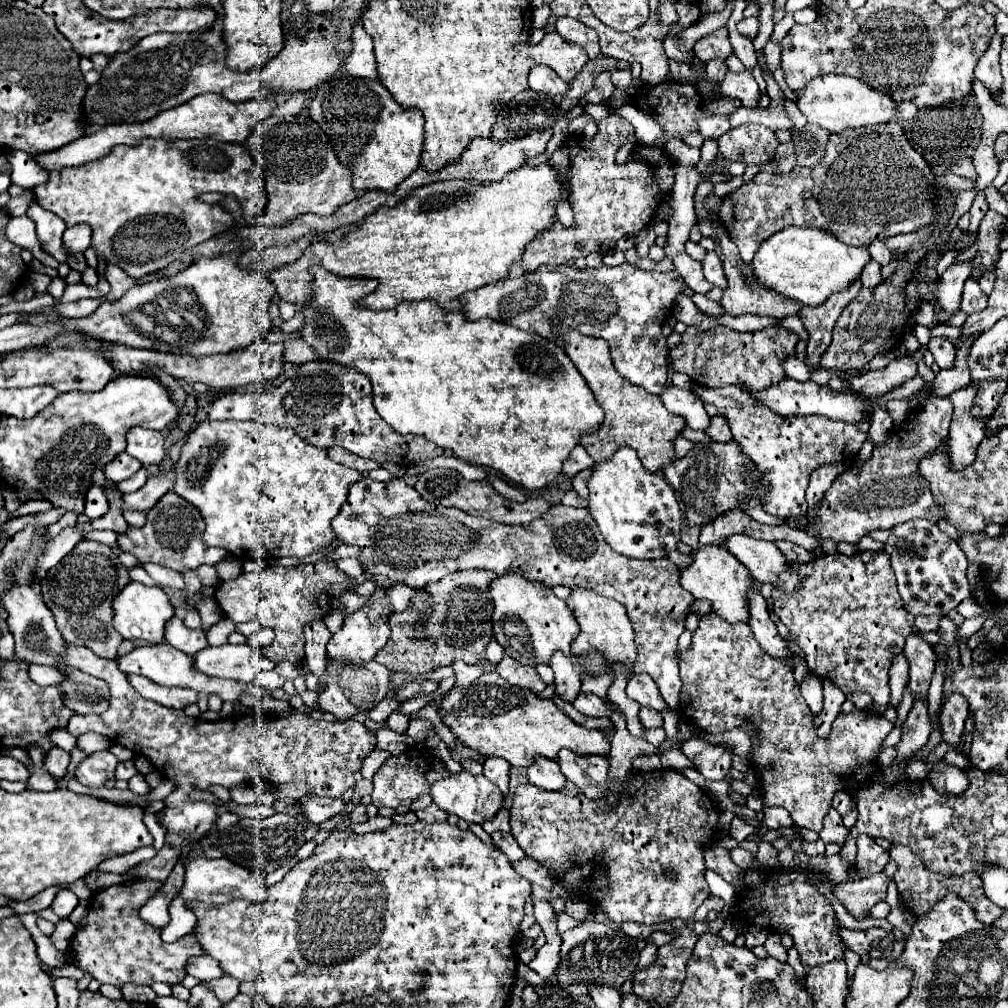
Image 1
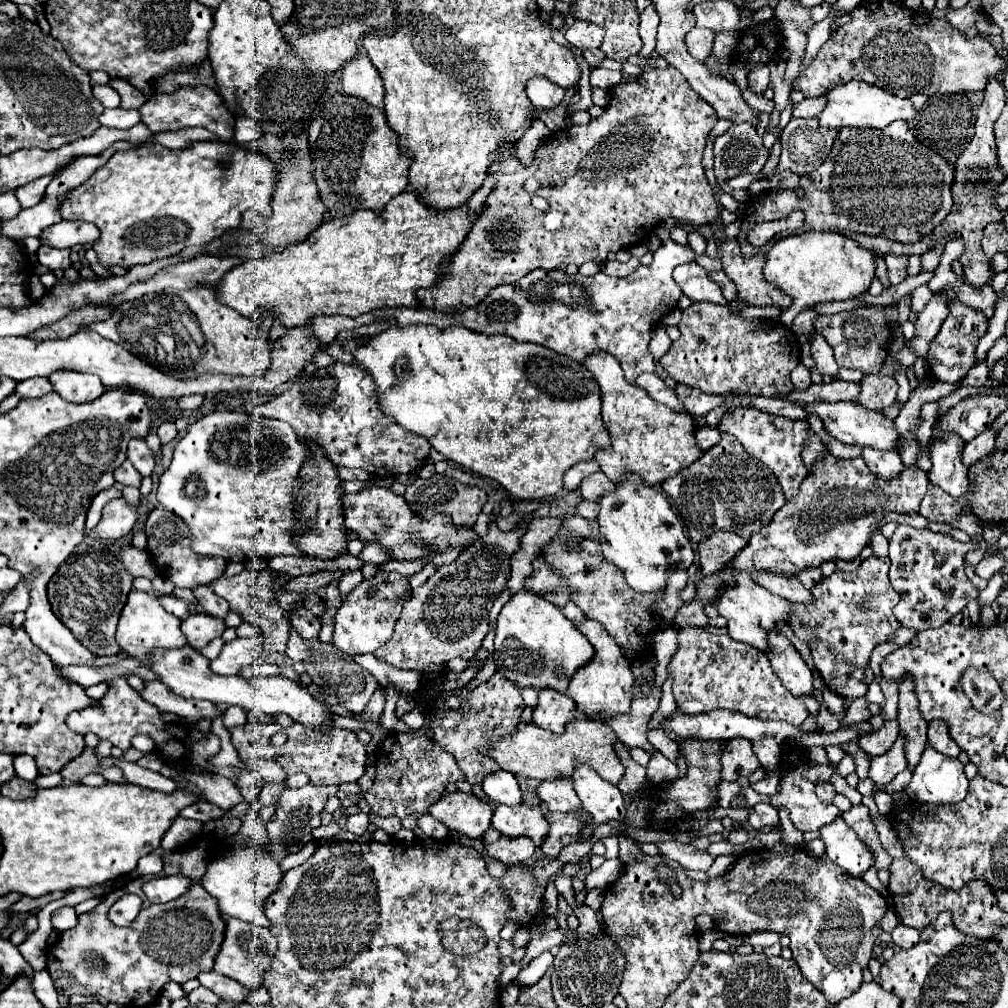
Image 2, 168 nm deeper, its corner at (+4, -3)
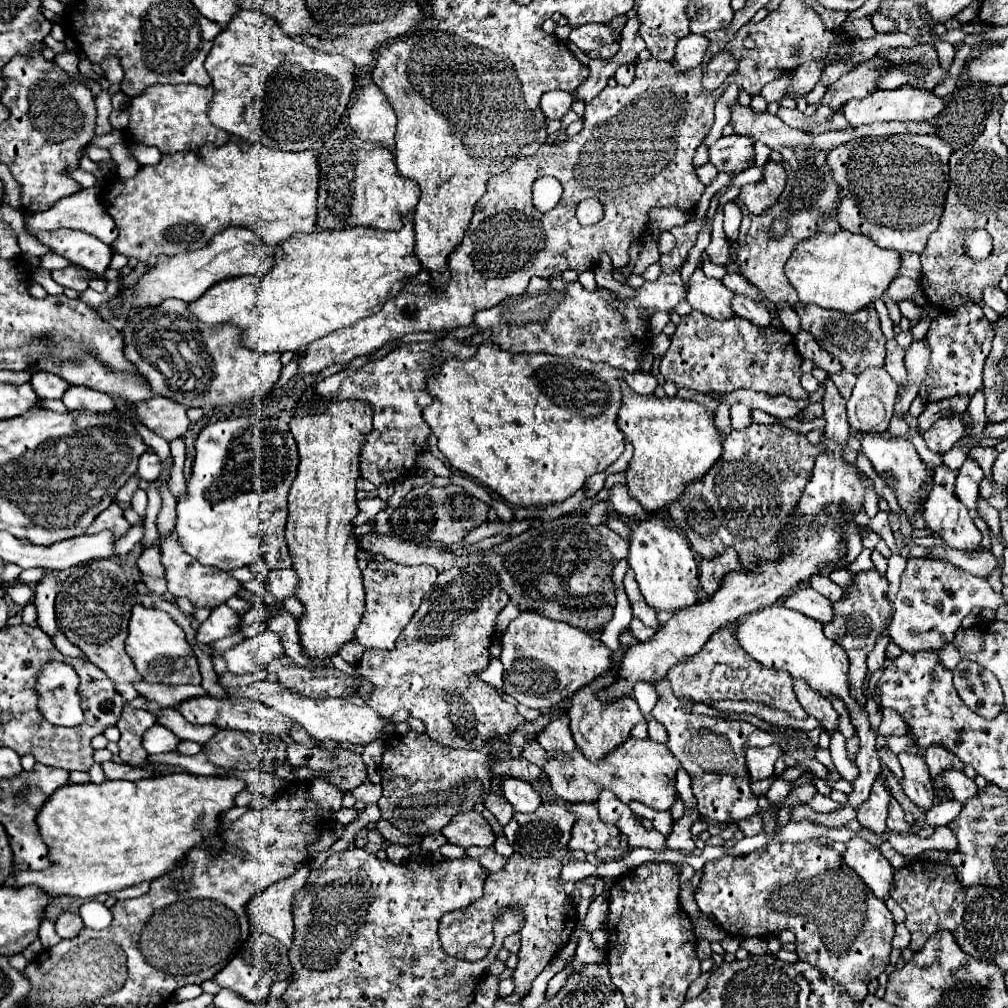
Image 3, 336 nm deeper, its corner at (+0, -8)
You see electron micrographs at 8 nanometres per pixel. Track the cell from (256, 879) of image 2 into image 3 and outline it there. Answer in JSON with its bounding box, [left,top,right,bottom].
[250,868,310,948]

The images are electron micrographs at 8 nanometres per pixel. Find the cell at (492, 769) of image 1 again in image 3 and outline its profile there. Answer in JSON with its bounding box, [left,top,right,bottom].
[502,778,542,812]

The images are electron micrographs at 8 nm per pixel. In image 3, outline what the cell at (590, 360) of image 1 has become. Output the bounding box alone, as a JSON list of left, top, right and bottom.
[618,382,722,512]

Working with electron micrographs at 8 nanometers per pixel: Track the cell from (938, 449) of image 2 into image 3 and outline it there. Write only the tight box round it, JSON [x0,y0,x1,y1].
[924,466,982,550]

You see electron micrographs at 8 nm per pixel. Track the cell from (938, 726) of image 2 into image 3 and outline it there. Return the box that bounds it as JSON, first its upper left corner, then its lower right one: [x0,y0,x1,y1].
[926,746,964,782]

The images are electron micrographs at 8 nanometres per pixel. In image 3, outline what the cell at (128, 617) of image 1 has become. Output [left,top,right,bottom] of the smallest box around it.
[126,604,202,686]

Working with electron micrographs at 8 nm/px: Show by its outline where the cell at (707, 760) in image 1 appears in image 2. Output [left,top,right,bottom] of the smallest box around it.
[720,739,760,781]

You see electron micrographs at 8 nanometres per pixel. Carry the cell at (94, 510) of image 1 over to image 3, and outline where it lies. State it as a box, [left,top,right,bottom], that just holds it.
[86,502,130,538]

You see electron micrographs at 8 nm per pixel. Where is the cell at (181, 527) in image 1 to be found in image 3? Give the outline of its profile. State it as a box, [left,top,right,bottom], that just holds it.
[162,536,242,608]

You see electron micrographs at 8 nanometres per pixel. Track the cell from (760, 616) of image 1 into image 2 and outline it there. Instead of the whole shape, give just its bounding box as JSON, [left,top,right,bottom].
[768,633,812,697]

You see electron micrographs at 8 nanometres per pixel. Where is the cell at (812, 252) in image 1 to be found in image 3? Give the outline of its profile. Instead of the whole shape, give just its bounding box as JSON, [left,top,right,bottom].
[784,230,900,314]

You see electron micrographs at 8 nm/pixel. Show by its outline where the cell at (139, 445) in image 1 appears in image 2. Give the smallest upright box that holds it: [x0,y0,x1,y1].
[128,439,154,475]

